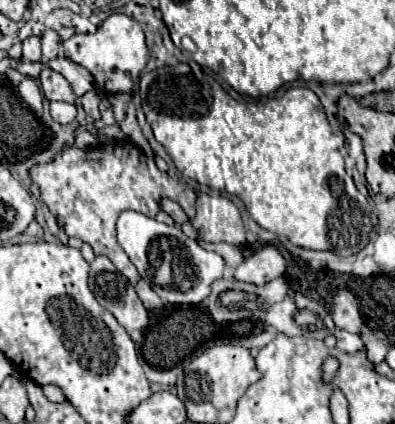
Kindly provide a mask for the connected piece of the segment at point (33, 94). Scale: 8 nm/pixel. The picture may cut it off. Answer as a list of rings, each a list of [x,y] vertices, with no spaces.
[[[24,79],[18,85],[18,93],[26,101],[31,111],[38,117],[43,113],[43,96],[40,87],[34,83],[34,79]]]

